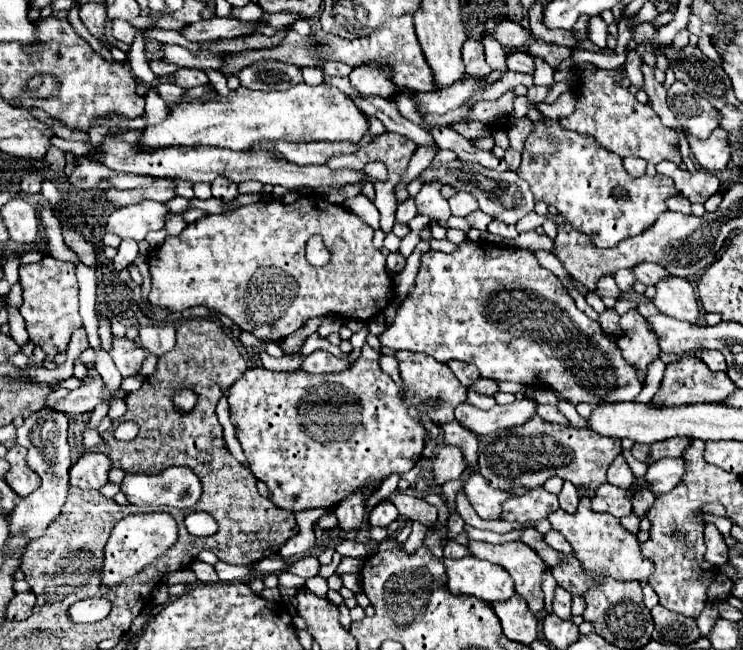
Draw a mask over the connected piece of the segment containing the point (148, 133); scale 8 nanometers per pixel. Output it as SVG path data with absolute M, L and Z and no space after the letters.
M295 84L285 92L257 92L239 86L229 96L215 96L209 102L191 100L175 106L161 126L143 130L141 148L157 150L167 146L217 146L229 150L249 150L263 140L285 142L351 142L357 144L369 132L369 118L353 104L353 100L329 86Z

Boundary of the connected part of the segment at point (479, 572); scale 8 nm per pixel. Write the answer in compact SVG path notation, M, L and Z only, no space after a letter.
M465 556L461 560L445 558L443 564L451 594L475 596L487 604L507 600L515 594L513 578L497 564L479 560L475 556Z

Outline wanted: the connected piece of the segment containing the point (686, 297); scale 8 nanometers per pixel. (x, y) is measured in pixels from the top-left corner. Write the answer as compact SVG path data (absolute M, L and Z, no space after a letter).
M667 278L661 280L661 284L655 286L657 294L653 298L653 304L661 314L667 314L677 320L687 320L687 322L697 322L701 308L695 298L693 286L685 278Z

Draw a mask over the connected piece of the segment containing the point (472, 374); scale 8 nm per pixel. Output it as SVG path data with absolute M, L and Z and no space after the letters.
M449 360L447 366L453 370L453 374L457 376L457 380L463 386L467 386L467 388L471 388L477 382L477 378L479 378L479 372L477 372L477 368L473 368L473 364L459 362L459 360Z

